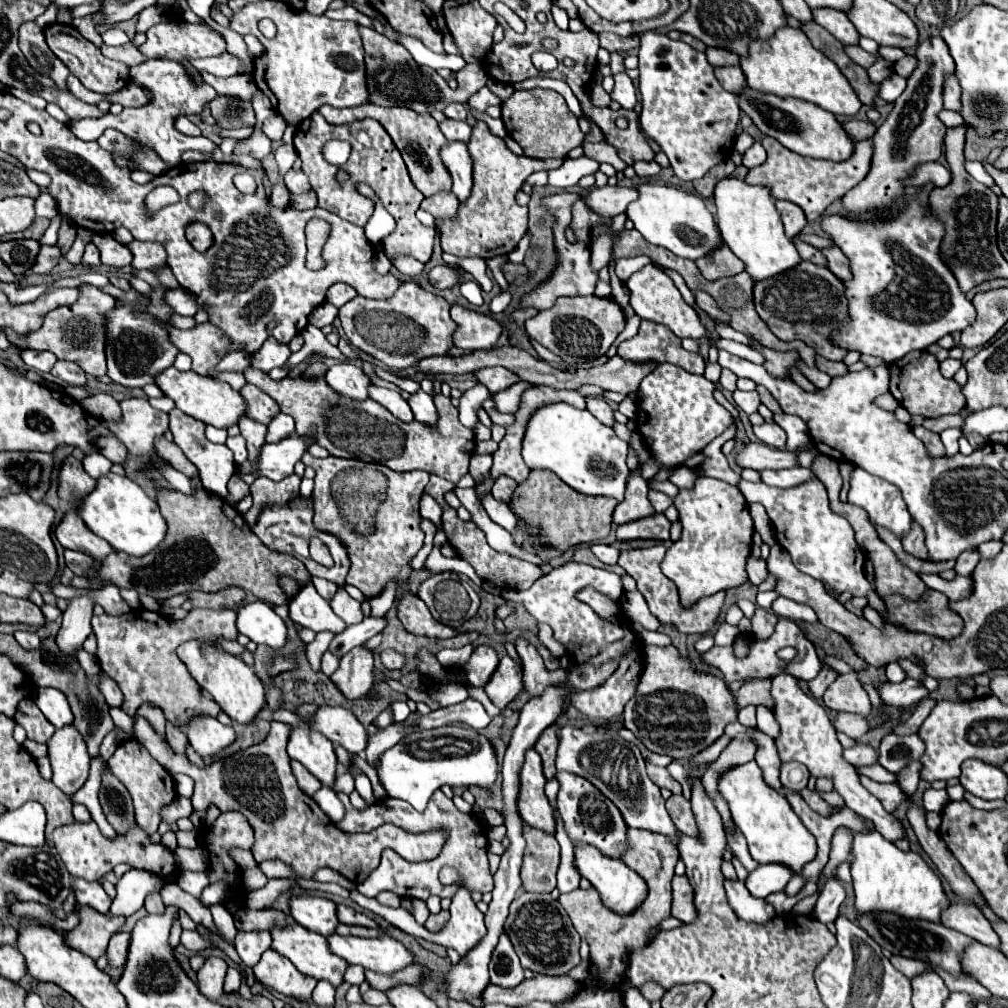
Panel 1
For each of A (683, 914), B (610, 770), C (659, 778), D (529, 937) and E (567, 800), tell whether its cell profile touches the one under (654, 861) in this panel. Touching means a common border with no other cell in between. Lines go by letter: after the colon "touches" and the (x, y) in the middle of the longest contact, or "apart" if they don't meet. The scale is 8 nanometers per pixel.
A: touches (671, 895)
B: touches (656, 832)
C: apart
D: touches (570, 919)
E: touches (626, 843)

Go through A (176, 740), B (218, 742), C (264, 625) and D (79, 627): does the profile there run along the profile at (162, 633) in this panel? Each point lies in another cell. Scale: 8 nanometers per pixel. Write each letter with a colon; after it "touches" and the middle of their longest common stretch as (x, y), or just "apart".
A: touches (174, 724)
B: touches (198, 713)
C: touches (235, 623)
D: touches (91, 625)

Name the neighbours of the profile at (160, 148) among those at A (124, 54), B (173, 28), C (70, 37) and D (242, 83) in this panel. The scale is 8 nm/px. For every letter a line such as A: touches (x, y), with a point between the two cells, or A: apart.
A: touches (139, 63)
B: touches (164, 59)
C: touches (129, 74)
D: touches (211, 86)

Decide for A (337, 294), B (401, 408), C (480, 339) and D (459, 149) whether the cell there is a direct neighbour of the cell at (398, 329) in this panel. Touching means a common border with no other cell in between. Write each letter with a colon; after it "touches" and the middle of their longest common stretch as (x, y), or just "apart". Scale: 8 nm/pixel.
A: touches (348, 302)
B: apart
C: touches (454, 325)
D: apart

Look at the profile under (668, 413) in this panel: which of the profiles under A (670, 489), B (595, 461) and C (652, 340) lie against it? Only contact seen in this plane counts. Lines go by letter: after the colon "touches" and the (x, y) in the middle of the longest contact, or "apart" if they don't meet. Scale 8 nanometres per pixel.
A: touches (659, 481)
B: apart
C: touches (682, 367)

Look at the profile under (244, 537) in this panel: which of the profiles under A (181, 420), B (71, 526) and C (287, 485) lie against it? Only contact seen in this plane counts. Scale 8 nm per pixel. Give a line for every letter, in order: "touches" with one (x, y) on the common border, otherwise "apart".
A: touches (212, 492)
B: touches (109, 554)
C: touches (245, 521)

